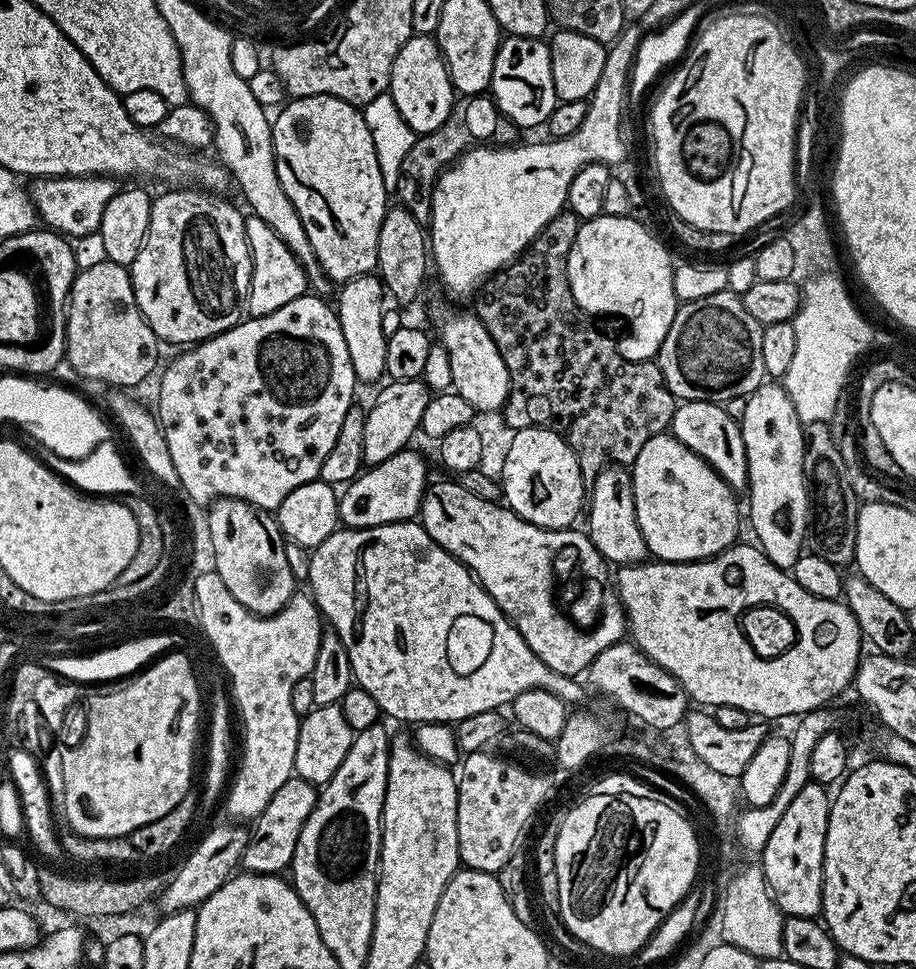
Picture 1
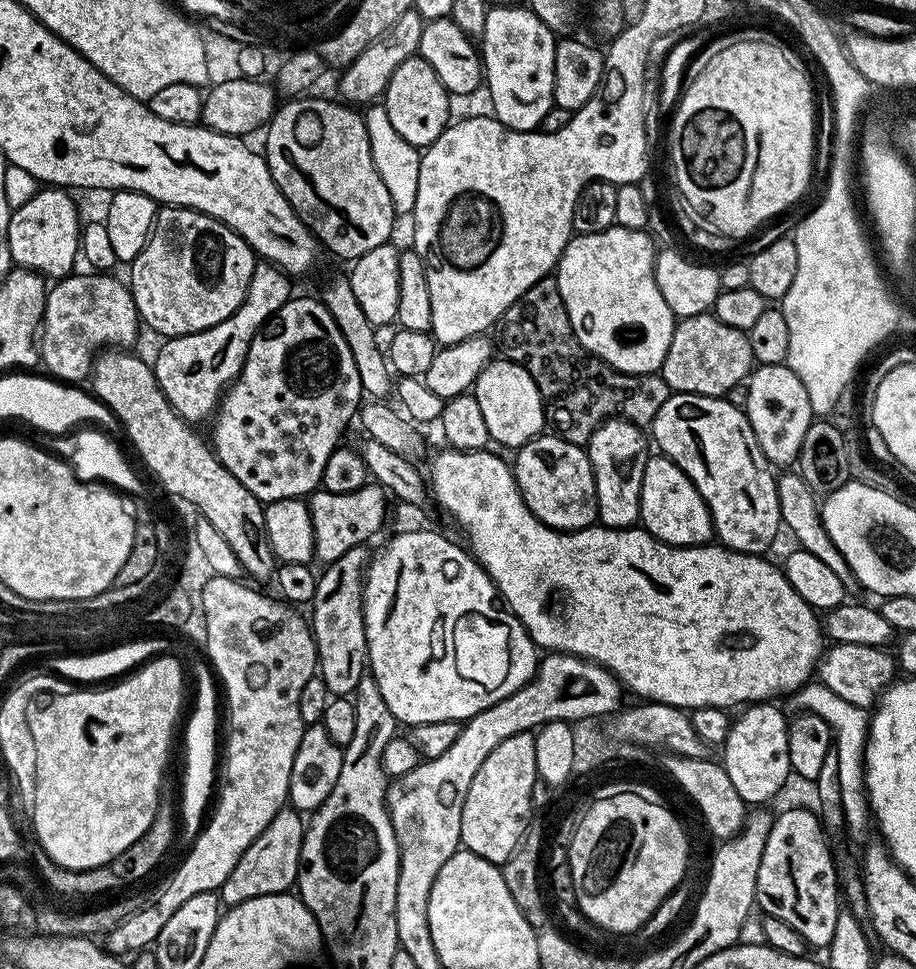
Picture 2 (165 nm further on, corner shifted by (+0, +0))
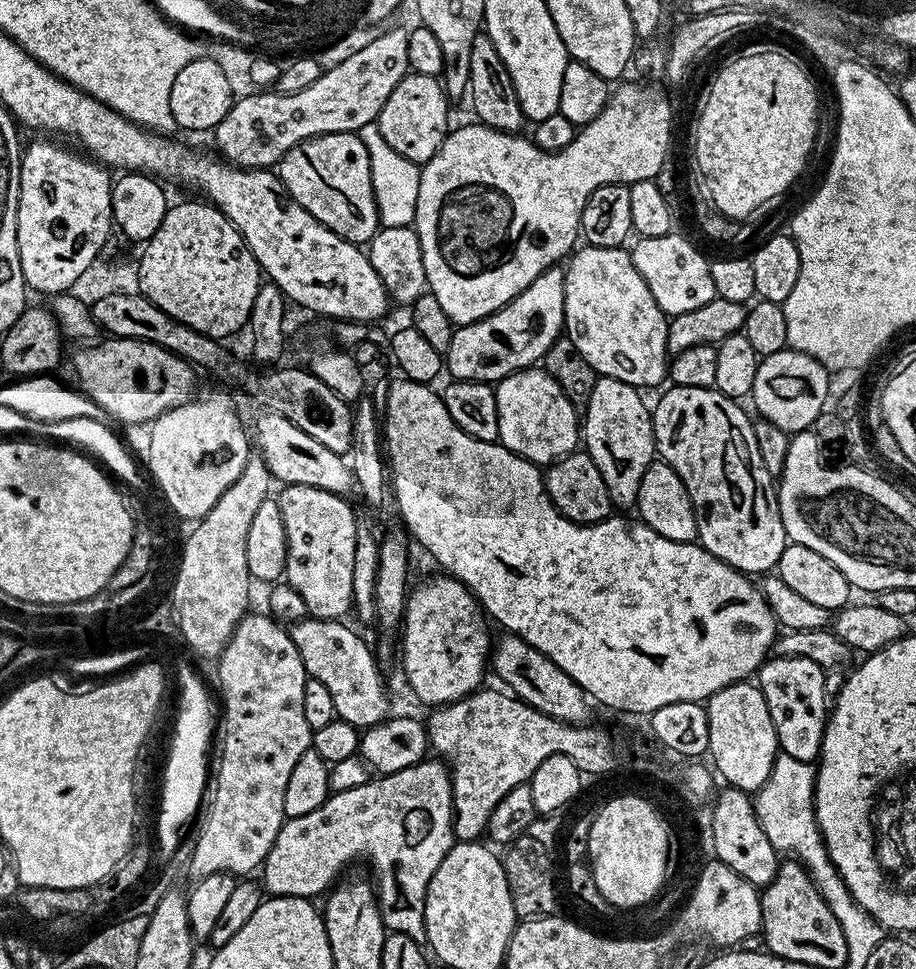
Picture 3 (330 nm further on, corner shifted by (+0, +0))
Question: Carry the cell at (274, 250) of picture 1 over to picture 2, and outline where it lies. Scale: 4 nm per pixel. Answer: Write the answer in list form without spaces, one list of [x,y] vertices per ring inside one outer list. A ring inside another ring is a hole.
[[[257,262],[246,298],[230,318],[201,332],[169,336],[163,341],[164,345],[157,350],[156,360],[154,359],[156,381],[172,403],[172,409],[182,419],[189,422],[207,421],[215,413],[221,396],[242,370],[250,342],[264,323],[275,312],[282,310],[287,300],[293,299],[294,291],[292,292],[292,284],[288,280],[291,280],[289,273],[281,272],[275,264]]]

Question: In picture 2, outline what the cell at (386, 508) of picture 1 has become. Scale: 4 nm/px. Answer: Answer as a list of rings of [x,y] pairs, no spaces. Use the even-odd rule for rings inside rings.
[[[369,482],[363,488],[350,494],[334,494],[317,490],[311,493],[307,501],[314,526],[315,559],[321,565],[333,564],[346,550],[368,542],[368,539],[384,524],[385,489],[375,482]]]

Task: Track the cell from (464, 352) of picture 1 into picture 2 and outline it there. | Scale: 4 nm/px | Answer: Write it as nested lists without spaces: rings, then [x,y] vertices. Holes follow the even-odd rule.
[[[507,358],[493,359],[478,374],[474,395],[478,407],[486,417],[486,430],[489,437],[495,443],[497,440],[498,443],[505,444],[509,450],[515,450],[545,431],[544,399],[540,396],[534,378],[530,378],[528,371],[520,364],[513,364]]]

